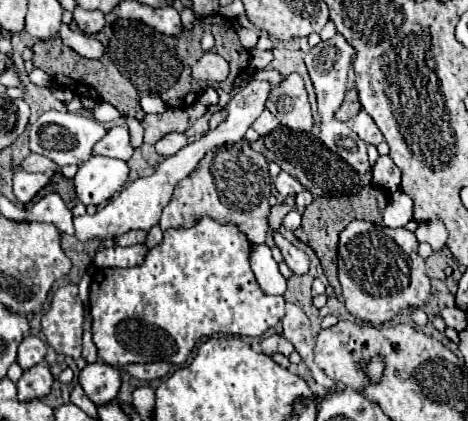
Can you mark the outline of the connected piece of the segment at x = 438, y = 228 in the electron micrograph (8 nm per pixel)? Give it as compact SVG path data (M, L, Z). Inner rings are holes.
M426 221L426 223L418 223L416 231L414 231L418 241L426 241L432 245L434 251L442 249L446 239L448 239L448 231L444 227L442 221Z

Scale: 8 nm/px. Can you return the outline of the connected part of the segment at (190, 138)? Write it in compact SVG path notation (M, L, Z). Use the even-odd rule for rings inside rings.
M172 133L172 135L166 135L164 139L160 139L154 147L156 147L156 153L162 155L162 157L172 157L176 155L182 147L202 139L206 133L198 133L198 135L182 135L182 133Z

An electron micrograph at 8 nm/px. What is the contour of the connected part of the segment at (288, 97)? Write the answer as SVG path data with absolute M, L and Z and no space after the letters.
M292 73L276 85L266 101L266 109L278 117L282 125L294 131L310 131L312 129L312 113L308 103L308 93L304 89L304 81L298 73Z

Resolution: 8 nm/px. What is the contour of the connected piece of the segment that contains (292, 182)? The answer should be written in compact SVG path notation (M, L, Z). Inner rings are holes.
M280 171L280 173L278 173L278 177L274 179L274 187L278 189L278 193L280 193L282 197L296 195L296 193L300 193L300 191L302 191L302 185L300 185L294 177L290 177L288 173L284 173L284 171Z

